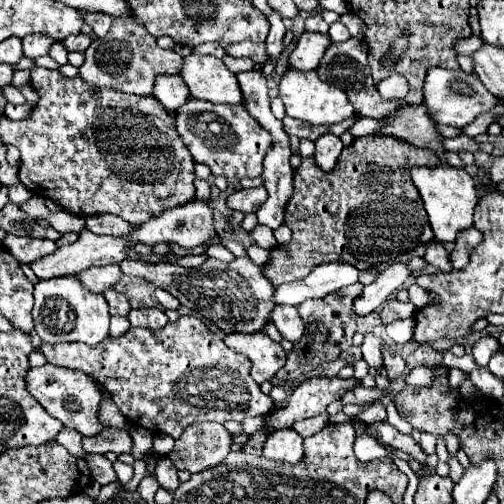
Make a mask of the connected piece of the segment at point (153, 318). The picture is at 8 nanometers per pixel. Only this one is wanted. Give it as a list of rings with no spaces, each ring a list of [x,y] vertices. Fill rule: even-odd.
[[[147,307],[147,309],[131,309],[129,321],[133,327],[147,327],[147,329],[163,329],[169,319],[163,309]]]

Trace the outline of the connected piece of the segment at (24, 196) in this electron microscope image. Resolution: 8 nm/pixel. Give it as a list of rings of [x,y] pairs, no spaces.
[[[17,183],[17,185],[13,185],[13,187],[9,189],[9,197],[11,197],[11,203],[19,205],[19,203],[27,201],[27,199],[31,197],[31,193],[29,193],[21,183]]]

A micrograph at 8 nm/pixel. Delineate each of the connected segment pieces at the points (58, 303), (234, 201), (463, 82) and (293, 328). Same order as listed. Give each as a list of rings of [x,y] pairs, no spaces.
[[[57,277],[45,279],[35,285],[33,291],[35,305],[33,305],[33,325],[35,333],[45,343],[59,343],[59,341],[77,341],[87,343],[91,347],[99,345],[109,337],[109,307],[103,295],[93,295],[85,291],[81,283],[73,277]]]
[[[263,186],[257,187],[257,189],[241,189],[227,197],[227,205],[231,209],[239,209],[243,213],[257,211],[257,207],[261,207],[265,202],[264,193]]]
[[[433,67],[425,79],[425,105],[429,107],[433,119],[441,125],[465,127],[471,121],[475,121],[477,115],[497,107],[497,103],[499,99],[485,89],[485,85],[477,79],[475,73],[465,73],[461,69],[449,71],[449,69]]]
[[[279,305],[277,311],[273,311],[273,321],[281,337],[289,339],[291,343],[297,343],[303,337],[303,321],[295,307]]]

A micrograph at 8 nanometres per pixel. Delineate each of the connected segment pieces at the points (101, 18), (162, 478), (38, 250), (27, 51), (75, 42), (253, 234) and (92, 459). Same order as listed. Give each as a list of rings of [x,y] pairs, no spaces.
[[[87,13],[85,15],[85,23],[95,31],[97,37],[105,37],[109,27],[111,27],[111,21],[107,15],[97,15],[97,13]]]
[[[161,459],[157,465],[155,465],[155,477],[159,481],[159,485],[167,491],[175,491],[179,487],[179,477],[177,477],[177,469],[173,467],[171,459]]]
[[[7,235],[3,245],[19,263],[33,263],[33,261],[47,257],[47,255],[53,255],[57,251],[55,241],[33,239],[33,237],[17,237],[17,235]]]
[[[27,35],[23,39],[23,55],[29,59],[37,59],[41,55],[47,55],[51,45],[53,45],[53,41],[45,35]]]
[[[81,33],[73,35],[73,37],[67,37],[63,41],[67,51],[85,51],[85,47],[89,47],[89,43],[91,43],[91,39],[87,35],[81,35]]]
[[[265,225],[253,227],[247,235],[253,239],[255,245],[259,245],[259,247],[263,247],[263,249],[273,249],[273,247],[277,245],[277,241],[275,241],[275,237],[273,237],[273,231],[269,231],[269,227],[265,227]]]
[[[89,455],[87,461],[91,463],[91,467],[93,467],[93,479],[99,485],[109,485],[109,483],[117,481],[117,473],[113,469],[113,463],[105,455]]]

